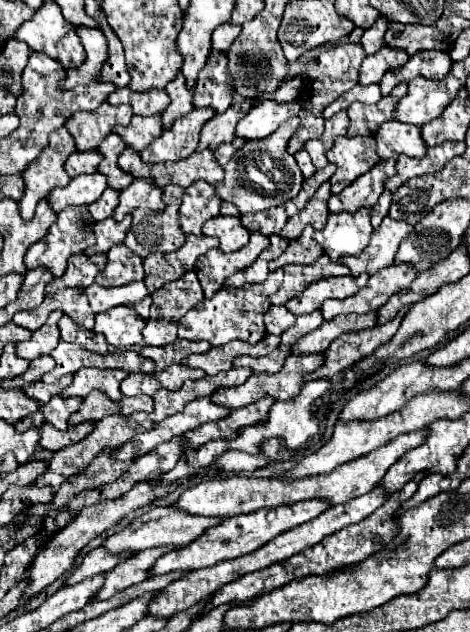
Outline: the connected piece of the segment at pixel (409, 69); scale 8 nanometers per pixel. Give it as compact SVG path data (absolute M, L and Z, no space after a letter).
M448 51L414 53L414 57L410 57L406 65L386 71L386 75L380 81L380 89L382 89L382 95L390 95L390 91L402 81L412 81L416 75L422 75L428 79L442 79L450 73L450 69L452 69L452 59Z

